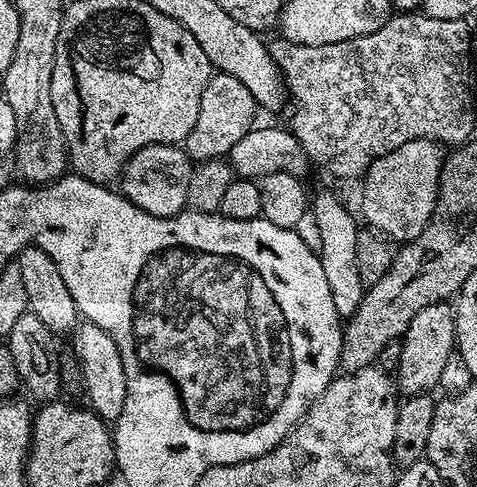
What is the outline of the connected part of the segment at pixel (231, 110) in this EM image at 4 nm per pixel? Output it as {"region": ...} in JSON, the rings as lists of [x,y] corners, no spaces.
{"region":[[[216,71],[209,78],[205,90],[201,90],[201,110],[197,110],[195,129],[185,141],[185,151],[192,161],[218,160],[230,157],[241,138],[245,138],[256,123],[257,105],[249,86],[229,74]]]}

